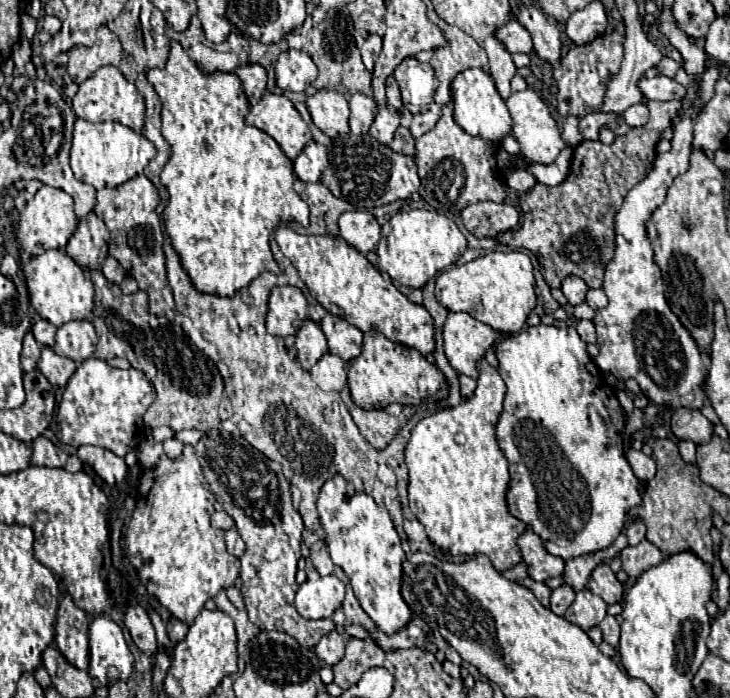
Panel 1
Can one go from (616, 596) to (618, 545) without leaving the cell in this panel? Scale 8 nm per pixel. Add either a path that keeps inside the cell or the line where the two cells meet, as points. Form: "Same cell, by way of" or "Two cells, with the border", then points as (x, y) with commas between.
Two cells, with the border (587, 588), (586, 585), (588, 584), (589, 578), (591, 577), (593, 570), (599, 564), (602, 564), (603, 562), (608, 562)

